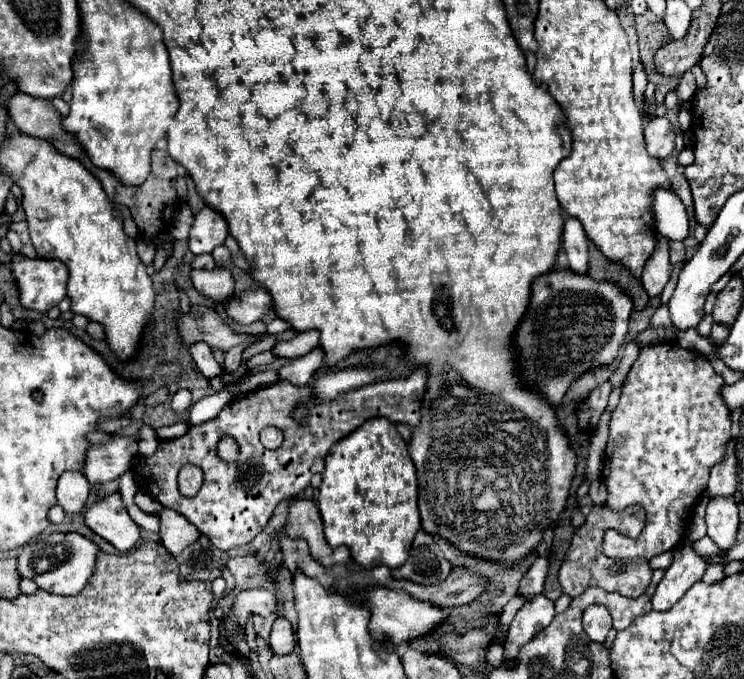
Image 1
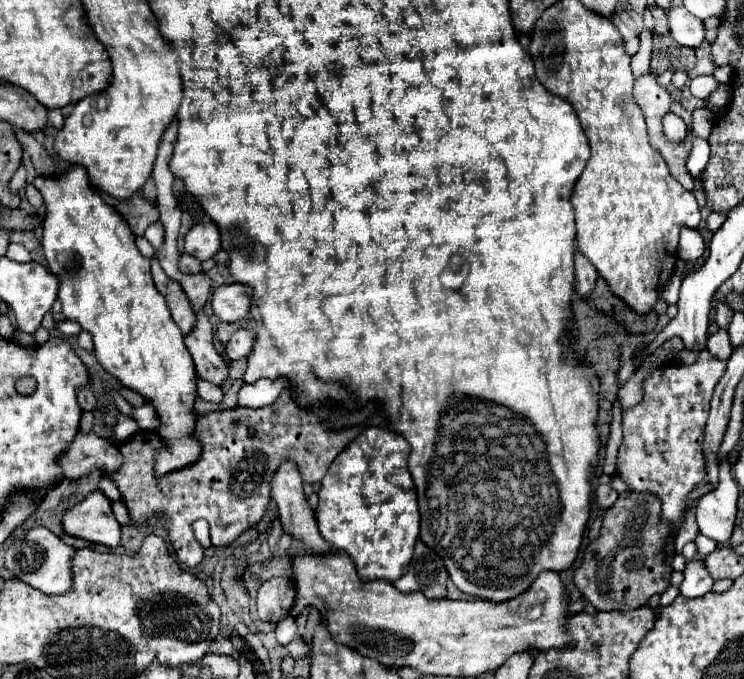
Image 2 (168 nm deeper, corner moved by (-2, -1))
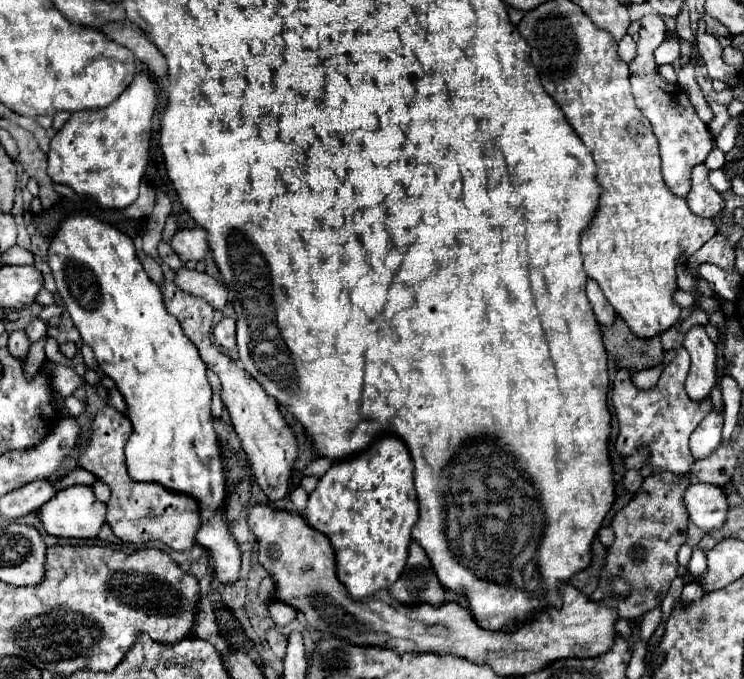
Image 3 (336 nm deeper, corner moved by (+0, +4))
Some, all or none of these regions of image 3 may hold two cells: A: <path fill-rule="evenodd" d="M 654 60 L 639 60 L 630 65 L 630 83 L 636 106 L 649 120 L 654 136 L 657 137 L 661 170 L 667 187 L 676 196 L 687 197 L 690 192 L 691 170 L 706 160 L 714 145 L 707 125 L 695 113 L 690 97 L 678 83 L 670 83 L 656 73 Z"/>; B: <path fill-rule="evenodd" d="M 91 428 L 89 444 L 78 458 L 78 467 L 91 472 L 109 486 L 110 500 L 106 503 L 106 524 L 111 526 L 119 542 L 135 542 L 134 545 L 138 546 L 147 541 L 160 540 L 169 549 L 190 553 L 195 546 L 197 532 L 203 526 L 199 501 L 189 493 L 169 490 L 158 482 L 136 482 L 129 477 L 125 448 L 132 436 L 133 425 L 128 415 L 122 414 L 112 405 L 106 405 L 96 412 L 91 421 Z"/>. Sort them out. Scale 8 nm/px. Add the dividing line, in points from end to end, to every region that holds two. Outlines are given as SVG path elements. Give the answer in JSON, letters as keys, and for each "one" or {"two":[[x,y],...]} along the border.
{"A":"one","B":"one"}

